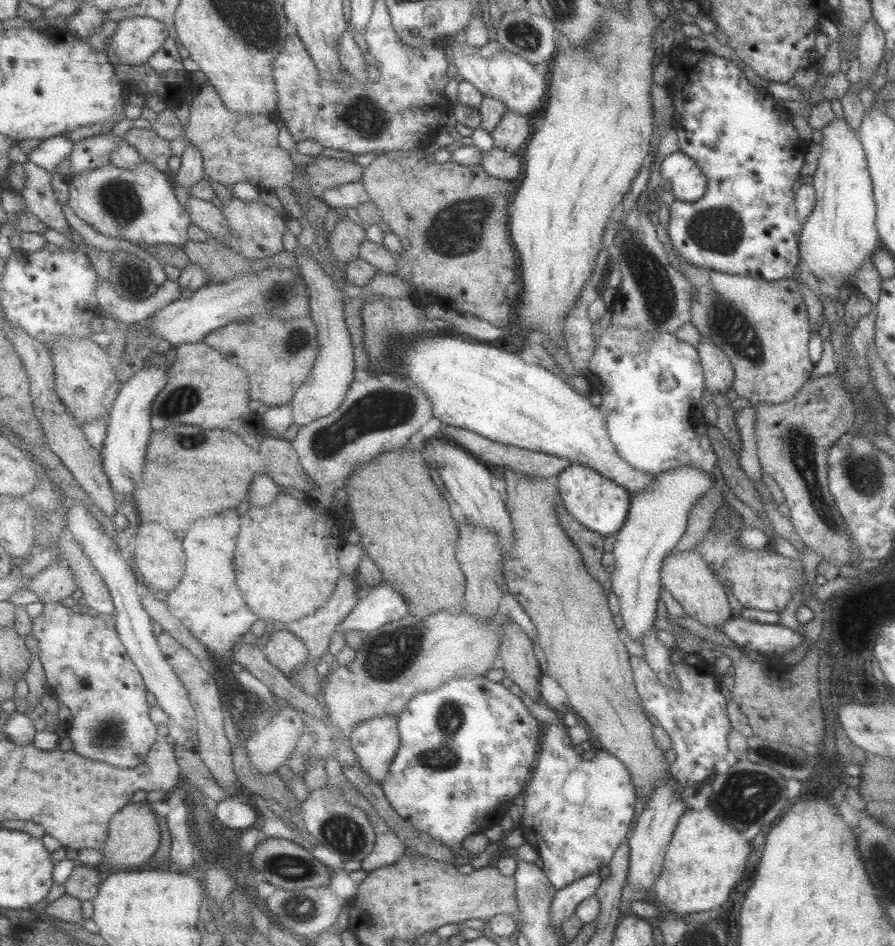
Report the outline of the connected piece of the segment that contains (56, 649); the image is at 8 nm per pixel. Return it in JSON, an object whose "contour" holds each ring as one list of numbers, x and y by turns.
{"contour":[[60,602,43,605,43,612,34,620,32,633,38,641,38,655,50,692,70,710,72,719,67,726,73,750,87,759,123,769,133,769,144,764,160,735,157,734,157,723,149,714,152,707,147,702,146,682,120,638,116,617,103,613,97,616,80,614]]}

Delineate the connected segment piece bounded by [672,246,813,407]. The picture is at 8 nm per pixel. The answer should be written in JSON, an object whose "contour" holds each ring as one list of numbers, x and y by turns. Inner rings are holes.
{"contour":[[672,246,677,258,678,270,693,289,689,305,690,323,699,331,700,336,708,338,711,344,718,346,730,360,734,370,732,388,737,398,747,400,754,407,759,403,783,403,802,388,812,371,813,362,808,355,809,322,803,298,799,294,797,281,780,279,767,281,717,271,706,271,687,263]]}

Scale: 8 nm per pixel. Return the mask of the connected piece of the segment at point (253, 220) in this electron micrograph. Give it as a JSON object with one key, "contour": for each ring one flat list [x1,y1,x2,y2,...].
{"contour":[[232,197,228,206,222,207,222,214,229,222,230,230,234,231,232,236,228,236,224,241,228,247,243,253,250,259,264,259,272,257,285,250,283,246,283,234,287,230,288,216,279,214,275,208,265,204,260,199,245,201]]}

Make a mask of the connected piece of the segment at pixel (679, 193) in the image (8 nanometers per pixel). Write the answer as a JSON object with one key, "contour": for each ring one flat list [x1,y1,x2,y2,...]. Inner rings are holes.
{"contour":[[680,151,663,158,663,162,659,164,659,175,671,184,667,198,694,202,705,194,705,184,707,184,705,175,691,159]]}

